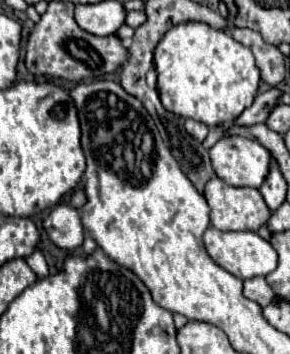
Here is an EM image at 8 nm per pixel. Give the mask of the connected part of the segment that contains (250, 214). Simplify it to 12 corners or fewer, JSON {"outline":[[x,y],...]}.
{"outline":[[207,181],[211,225],[257,231],[271,217],[259,189]]}

